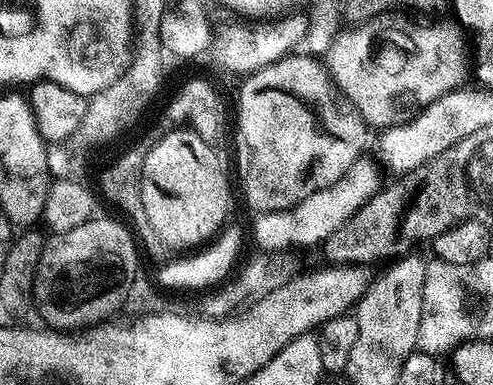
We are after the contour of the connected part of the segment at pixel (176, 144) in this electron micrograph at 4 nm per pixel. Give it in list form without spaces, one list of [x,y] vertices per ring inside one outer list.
[[[190,129],[168,131],[145,155],[142,163],[141,211],[149,227],[169,247],[196,249],[209,242],[222,227],[229,215],[229,179],[225,176],[222,156],[215,148],[207,145],[199,134]]]

